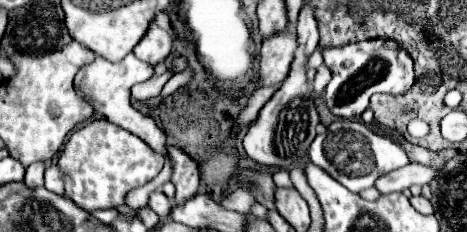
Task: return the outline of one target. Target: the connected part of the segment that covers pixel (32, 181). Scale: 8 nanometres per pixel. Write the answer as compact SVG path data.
M36 162L36 164L30 164L26 168L26 176L24 176L24 184L28 188L36 188L36 186L44 186L44 164L42 162Z

